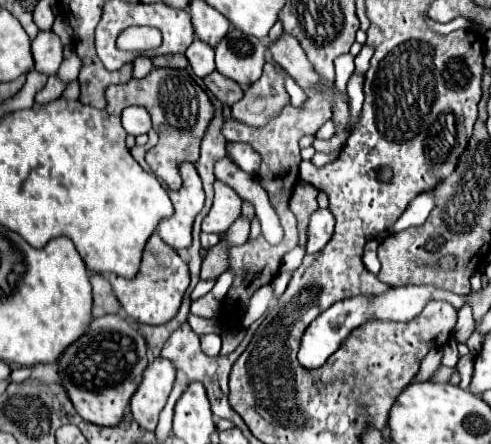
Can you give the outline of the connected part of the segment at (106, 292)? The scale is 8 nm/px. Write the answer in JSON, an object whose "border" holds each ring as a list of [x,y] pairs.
{"border":[[[92,273],[90,275],[90,283],[94,289],[94,305],[102,307],[106,313],[118,313],[120,311],[120,303],[110,287],[110,283],[106,281],[106,277]]]}

